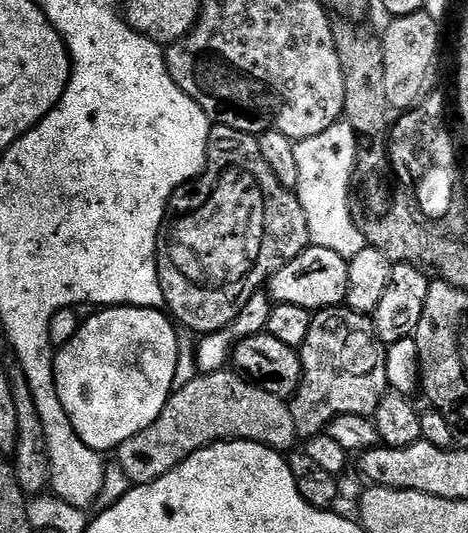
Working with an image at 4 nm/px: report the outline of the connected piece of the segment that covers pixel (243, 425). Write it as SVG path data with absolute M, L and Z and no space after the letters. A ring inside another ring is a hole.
M236 371L196 376L185 386L174 388L159 419L155 419L151 427L115 450L116 464L134 486L146 485L167 475L192 453L215 441L266 445L278 451L292 450L292 445L298 444L295 419L291 419L286 398L271 395L271 391L254 385Z

